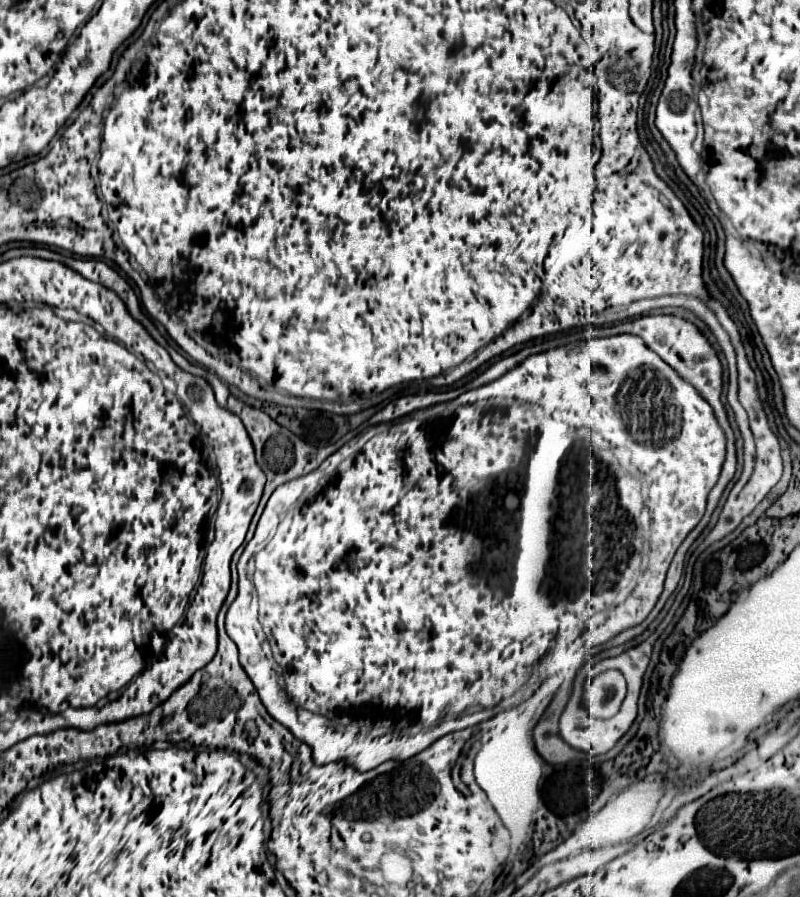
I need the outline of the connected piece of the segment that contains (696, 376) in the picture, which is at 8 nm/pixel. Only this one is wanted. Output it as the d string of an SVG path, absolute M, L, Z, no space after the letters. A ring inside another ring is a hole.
M646 315L646 317L640 317L640 319L624 321L624 323L616 323L616 325L610 325L610 327L590 327L590 331L586 331L586 333L588 333L590 337L608 337L608 335L618 335L618 333L634 333L634 335L642 337L644 343L646 343L652 351L656 351L656 353L658 353L658 355L660 355L670 367L674 367L674 369L676 369L676 371L678 371L688 383L692 383L692 385L698 389L698 393L700 393L700 395L702 395L702 397L714 407L714 413L716 413L716 417L718 417L718 421L720 421L720 425L722 425L722 429L726 431L726 437L728 437L728 453L726 453L726 461L724 461L724 467L722 467L720 479L718 479L716 487L712 489L712 493L710 493L710 497L708 497L708 507L706 507L704 519L702 519L700 525L688 535L688 539L682 543L682 547L680 547L678 553L674 555L672 565L670 565L670 569L668 569L668 577L666 577L664 593L662 593L658 605L654 607L654 611L650 613L650 617L648 617L642 625L638 625L638 627L634 627L634 629L628 629L626 633L622 633L622 635L614 637L610 642L597 647L596 653L593 655L594 657L605 649L624 645L624 643L632 641L634 637L638 637L640 633L644 633L644 631L648 629L648 625L656 619L656 615L662 611L666 599L674 593L674 589L676 589L676 585L678 585L678 581L680 581L682 569L684 569L684 557L686 557L686 551L690 549L690 545L698 539L698 535L700 535L702 529L706 527L710 515L714 513L714 509L716 509L716 505L718 505L718 501L720 501L720 497L722 497L722 493L724 493L724 489L726 489L726 485L732 481L732 477L734 477L734 473L736 473L736 445L734 445L736 439L734 439L734 431L732 431L730 421L728 421L728 413L726 413L726 409L724 409L724 405L722 405L722 401L720 401L720 395L722 395L722 365L720 365L720 359L718 359L714 347L712 347L712 345L708 343L708 339L698 331L698 327L696 327L694 323L690 323L690 321L682 319L682 317L674 317L674 315ZM696 357L702 357L702 361L698 361Z

